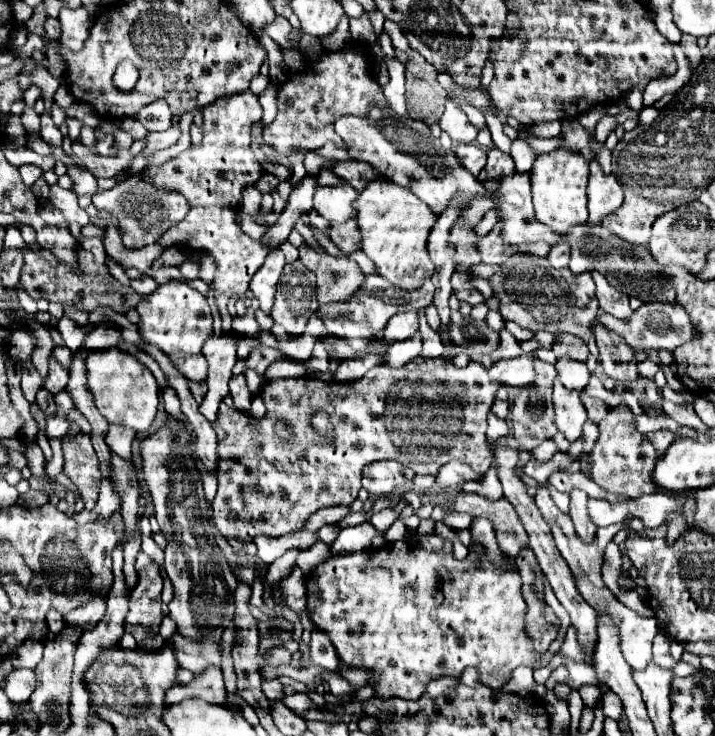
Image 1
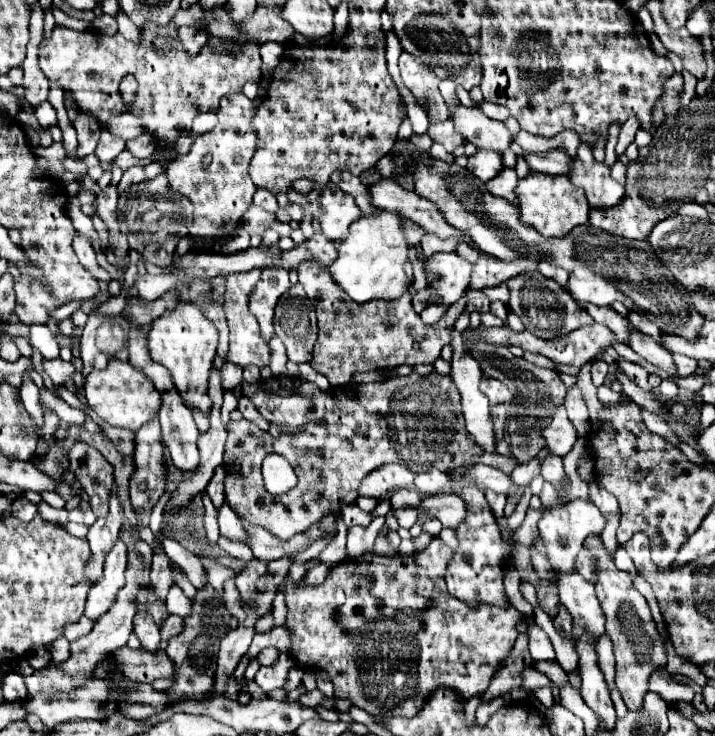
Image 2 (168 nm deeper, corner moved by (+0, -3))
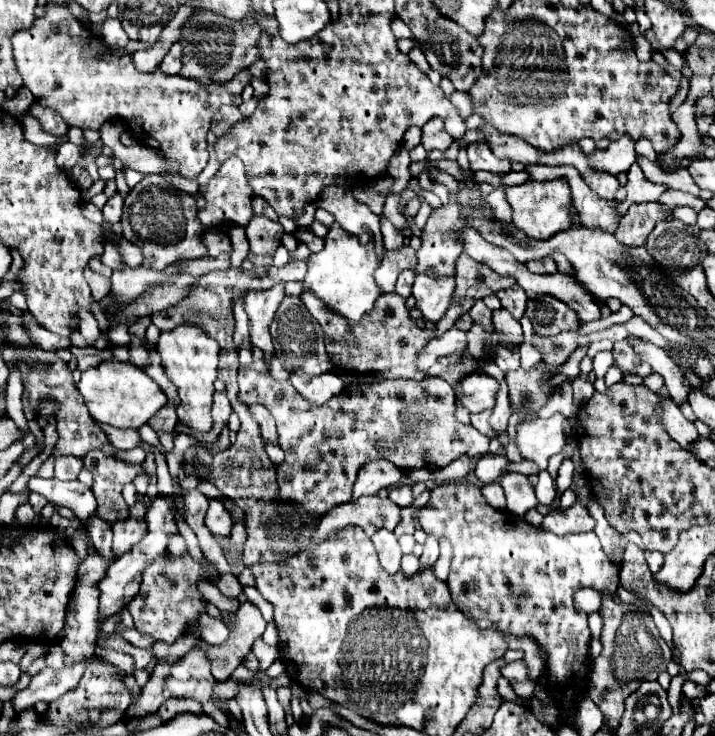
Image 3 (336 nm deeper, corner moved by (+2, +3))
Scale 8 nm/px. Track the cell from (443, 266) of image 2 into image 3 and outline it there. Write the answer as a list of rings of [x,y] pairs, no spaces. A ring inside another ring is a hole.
[[[428,275],[416,277],[412,295],[416,297],[416,305],[420,307],[422,315],[428,321],[436,323],[444,317],[452,301],[454,287],[456,287],[454,277],[438,277],[438,279],[428,279]]]

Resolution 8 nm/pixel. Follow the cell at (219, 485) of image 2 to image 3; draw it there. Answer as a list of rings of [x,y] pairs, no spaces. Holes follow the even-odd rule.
[[[210,499],[210,507],[206,511],[206,527],[214,535],[228,535],[232,527],[232,517],[218,499]]]

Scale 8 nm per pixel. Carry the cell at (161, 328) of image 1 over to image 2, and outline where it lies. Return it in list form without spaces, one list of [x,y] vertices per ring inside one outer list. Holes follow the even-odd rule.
[[[180,303],[174,311],[164,313],[160,319],[152,323],[148,339],[152,359],[170,371],[174,385],[178,387],[186,407],[190,407],[192,411],[198,409],[208,415],[212,409],[212,401],[208,397],[208,377],[214,367],[218,347],[216,327],[202,315],[202,311],[196,305]]]

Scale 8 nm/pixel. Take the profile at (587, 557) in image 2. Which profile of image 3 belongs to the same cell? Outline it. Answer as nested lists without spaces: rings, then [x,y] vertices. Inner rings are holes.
[[[446,483],[432,489],[428,505],[418,513],[418,521],[424,531],[434,533],[436,537],[448,537],[454,545],[454,561],[446,583],[458,609],[464,611],[474,621],[492,615],[490,621],[500,631],[532,637],[548,655],[548,667],[550,667],[546,669],[548,679],[560,689],[578,689],[578,691],[554,691],[554,697],[562,707],[574,707],[574,697],[580,691],[584,691],[588,681],[590,631],[588,631],[588,616],[578,615],[573,606],[572,595],[580,587],[592,587],[596,591],[608,591],[608,593],[616,593],[618,587],[618,567],[614,567],[606,557],[606,553],[602,551],[596,533],[558,537],[540,527],[532,527],[522,517],[490,507],[484,495],[480,493],[480,487],[474,483]]]

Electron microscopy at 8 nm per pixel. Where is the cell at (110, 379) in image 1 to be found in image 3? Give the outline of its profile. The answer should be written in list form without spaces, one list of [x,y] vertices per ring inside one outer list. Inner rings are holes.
[[[104,361],[98,367],[86,369],[80,377],[78,391],[96,421],[118,429],[140,429],[166,403],[164,391],[142,369],[120,361]]]

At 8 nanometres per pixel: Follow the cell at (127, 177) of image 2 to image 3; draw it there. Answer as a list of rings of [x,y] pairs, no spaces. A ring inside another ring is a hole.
[[[116,191],[108,203],[104,205],[102,213],[104,213],[104,221],[108,221],[112,227],[116,227],[120,223],[120,215],[122,215],[122,203],[124,203],[124,197],[120,191]]]

